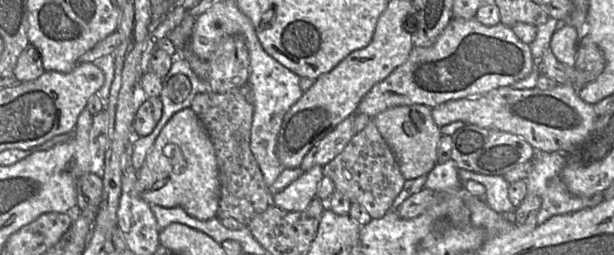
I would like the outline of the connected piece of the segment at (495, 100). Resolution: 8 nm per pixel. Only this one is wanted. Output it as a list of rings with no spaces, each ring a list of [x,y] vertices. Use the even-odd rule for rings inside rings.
[[[557,84],[550,90],[499,87],[480,96],[449,101],[432,108],[432,117],[440,128],[456,121],[466,125],[515,134],[536,151],[567,153],[593,131],[598,119],[594,106],[582,101],[573,85]]]

